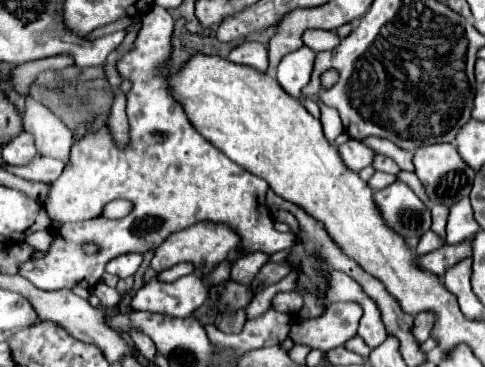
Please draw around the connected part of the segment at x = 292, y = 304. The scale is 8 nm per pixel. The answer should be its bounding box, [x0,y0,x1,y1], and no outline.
[273,292,301,314]

